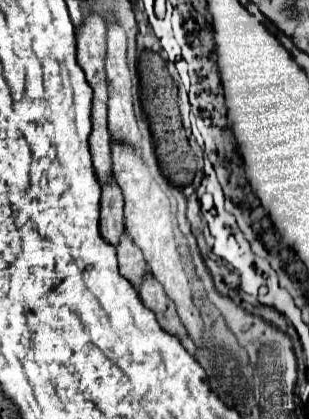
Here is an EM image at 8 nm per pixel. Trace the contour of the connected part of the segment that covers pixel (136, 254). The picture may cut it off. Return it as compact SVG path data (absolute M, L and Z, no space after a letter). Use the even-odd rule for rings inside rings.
M126 231L122 233L120 243L116 245L116 253L118 253L120 273L138 287L142 283L144 273L146 273L146 261L142 257L142 251L134 245L132 237Z

